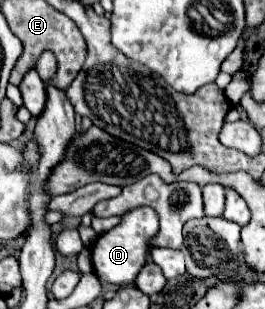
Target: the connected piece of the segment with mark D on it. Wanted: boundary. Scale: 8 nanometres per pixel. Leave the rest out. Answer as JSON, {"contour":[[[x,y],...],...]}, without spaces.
{"contour":[[[136,207],[134,211],[126,211],[120,217],[120,225],[116,225],[112,231],[106,231],[104,235],[98,235],[98,239],[90,247],[96,277],[114,285],[132,285],[136,281],[136,275],[142,271],[146,257],[150,255],[150,239],[156,237],[158,229],[160,225],[156,219],[156,211],[152,211],[150,207]]]}

